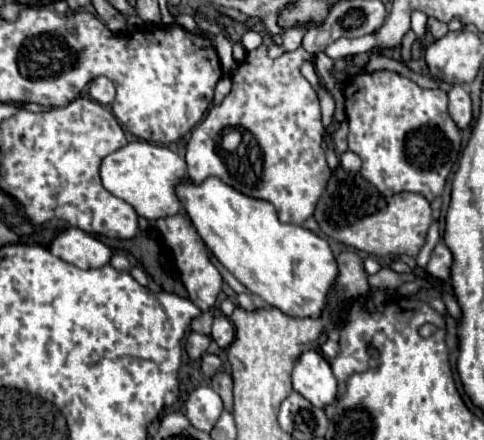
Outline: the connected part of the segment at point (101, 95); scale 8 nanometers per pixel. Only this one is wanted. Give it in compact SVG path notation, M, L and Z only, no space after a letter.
M96 77L90 83L90 97L102 105L110 105L114 101L114 83L108 77Z

